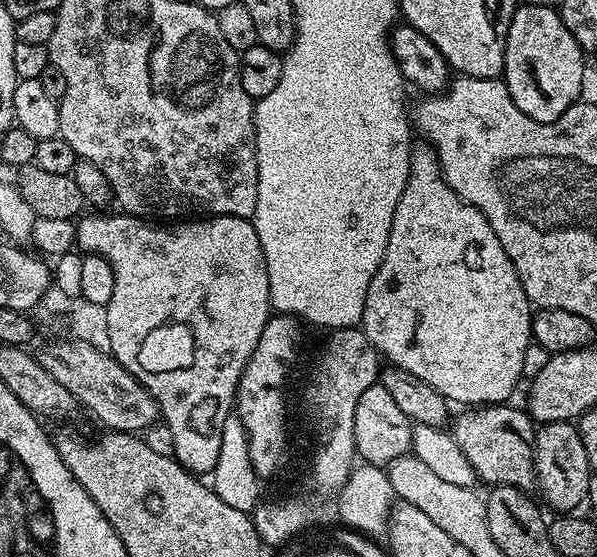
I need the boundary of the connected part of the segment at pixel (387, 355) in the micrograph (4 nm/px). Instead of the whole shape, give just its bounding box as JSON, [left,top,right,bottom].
[361,145,533,405]

